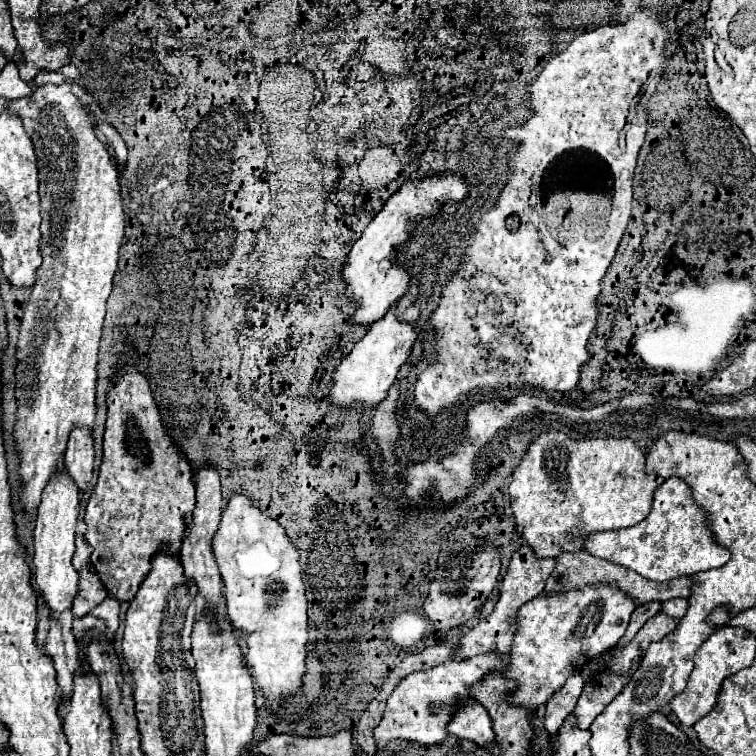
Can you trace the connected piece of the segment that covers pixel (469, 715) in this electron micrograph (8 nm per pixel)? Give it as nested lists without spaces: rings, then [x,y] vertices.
[[[468,701],[462,709],[454,713],[448,725],[448,731],[460,739],[468,739],[484,749],[496,751],[496,735],[492,733],[492,717],[488,717],[488,711],[476,701]]]

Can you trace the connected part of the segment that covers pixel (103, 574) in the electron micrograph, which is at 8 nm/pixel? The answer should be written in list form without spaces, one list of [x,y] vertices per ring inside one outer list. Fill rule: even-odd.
[[[122,367],[116,375],[116,385],[108,391],[108,419],[104,433],[104,459],[100,465],[100,477],[94,487],[94,495],[86,505],[86,535],[84,539],[92,547],[92,565],[104,583],[110,597],[130,603],[136,597],[146,573],[152,571],[152,557],[158,551],[180,559],[180,545],[184,539],[186,519],[194,509],[194,473],[180,451],[170,443],[166,429],[162,427],[158,407],[150,393],[144,375],[134,367]]]

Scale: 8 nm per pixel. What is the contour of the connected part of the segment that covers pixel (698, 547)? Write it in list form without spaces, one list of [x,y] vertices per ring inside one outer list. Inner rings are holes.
[[[666,479],[654,493],[650,515],[634,527],[620,531],[594,533],[584,541],[584,549],[596,557],[624,565],[650,581],[670,581],[674,577],[692,575],[722,567],[728,551],[722,549],[706,529],[706,517],[690,497],[690,489],[682,479]]]

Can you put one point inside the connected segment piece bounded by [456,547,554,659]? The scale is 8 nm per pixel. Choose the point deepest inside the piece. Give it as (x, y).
(526, 575)

